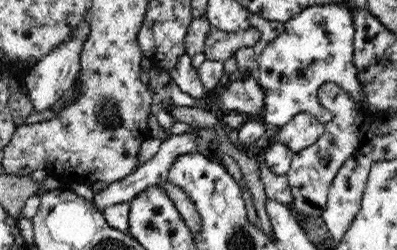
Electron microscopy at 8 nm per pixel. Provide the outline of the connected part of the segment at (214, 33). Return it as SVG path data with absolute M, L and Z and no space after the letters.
M211 29L204 45L204 55L207 60L225 61L243 48L253 47L259 41L259 31L249 29L248 31L236 32Z

